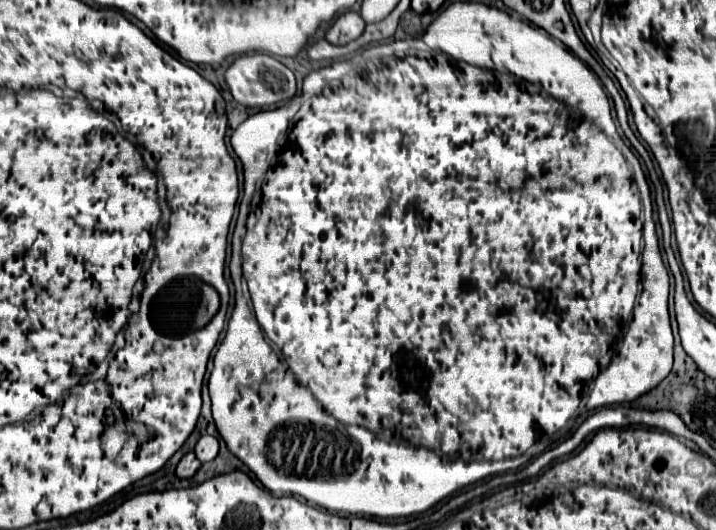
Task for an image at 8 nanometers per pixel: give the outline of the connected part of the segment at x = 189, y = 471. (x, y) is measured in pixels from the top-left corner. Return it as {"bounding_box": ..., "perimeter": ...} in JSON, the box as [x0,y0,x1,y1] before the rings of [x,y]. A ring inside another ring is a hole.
{"bounding_box":[176,453,200,479],"perimeter":[[[186,453],[186,455],[182,457],[182,461],[178,463],[178,467],[176,467],[176,475],[182,477],[182,479],[188,479],[188,477],[192,477],[198,469],[200,469],[200,461],[196,459],[196,455],[194,455],[194,453]]]}

